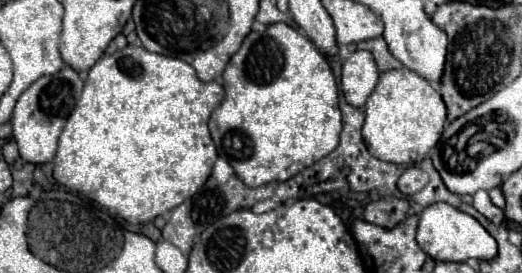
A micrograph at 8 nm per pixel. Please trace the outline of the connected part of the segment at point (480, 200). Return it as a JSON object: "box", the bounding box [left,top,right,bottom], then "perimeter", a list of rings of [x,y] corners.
{"box":[474,190,504,224],"perimeter":[[[478,190],[478,192],[474,194],[474,208],[476,208],[480,214],[484,214],[488,220],[492,220],[494,224],[502,224],[502,220],[504,220],[502,210],[496,208],[496,206],[490,202],[486,190]]]}

